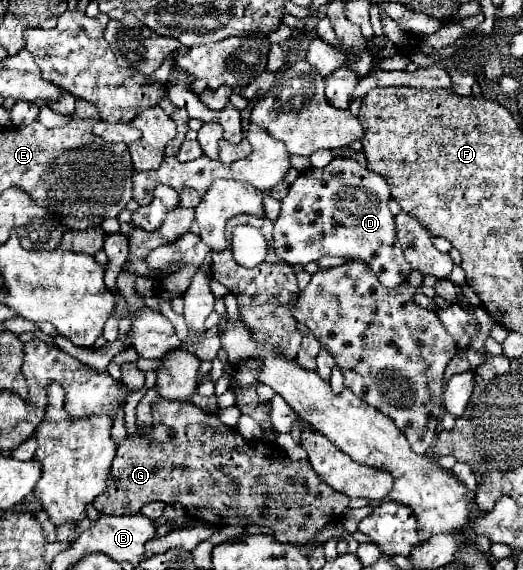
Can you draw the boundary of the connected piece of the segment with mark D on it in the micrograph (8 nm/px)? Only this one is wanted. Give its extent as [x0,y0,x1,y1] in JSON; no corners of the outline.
[274,157,412,289]

